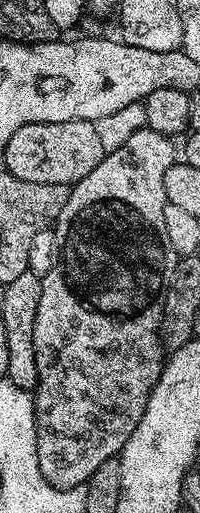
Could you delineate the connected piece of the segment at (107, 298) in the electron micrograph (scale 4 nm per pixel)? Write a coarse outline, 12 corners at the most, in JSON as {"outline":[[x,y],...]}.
{"outline":[[170,138],[70,188],[41,277],[39,471],[88,485],[165,366]]}

